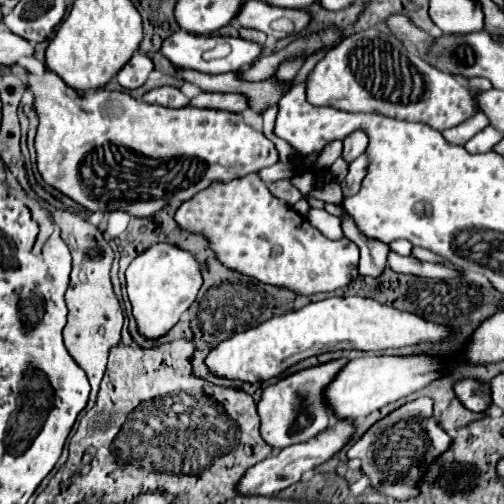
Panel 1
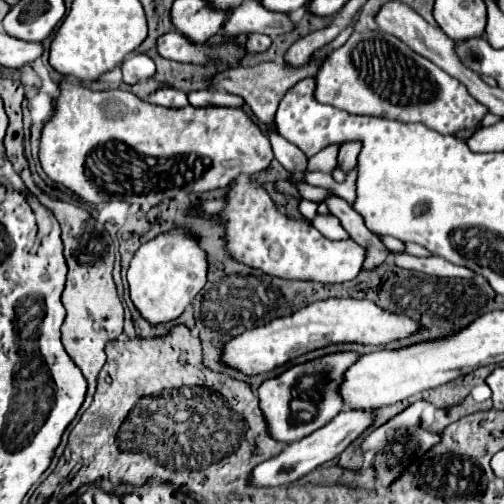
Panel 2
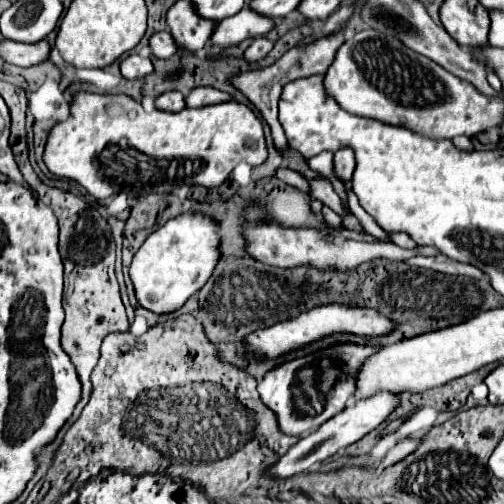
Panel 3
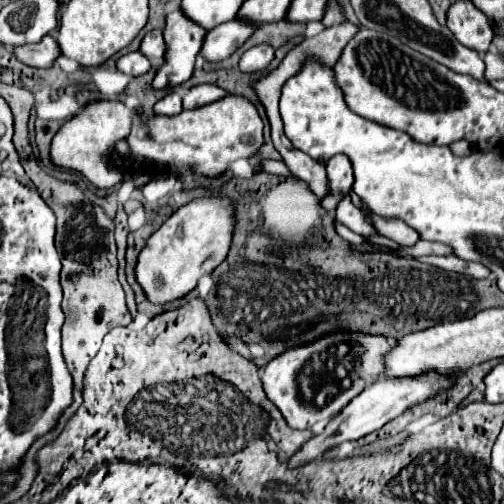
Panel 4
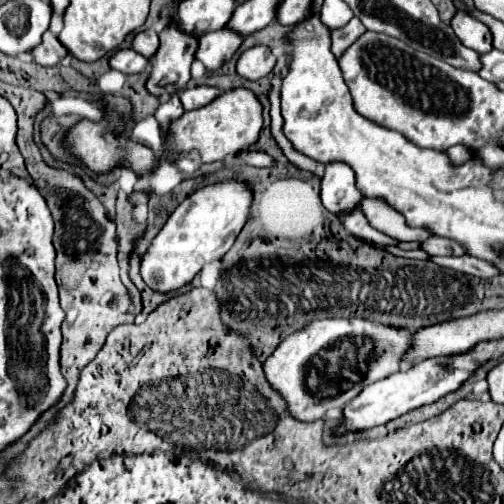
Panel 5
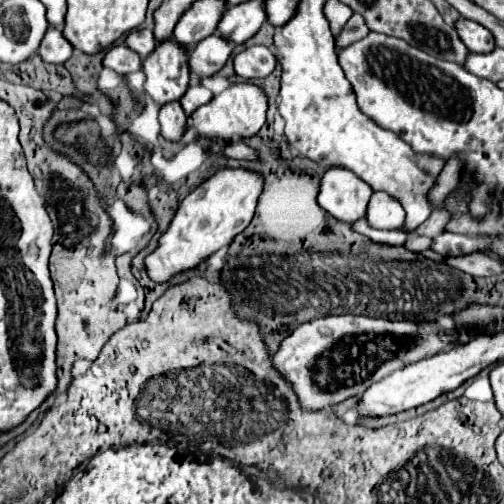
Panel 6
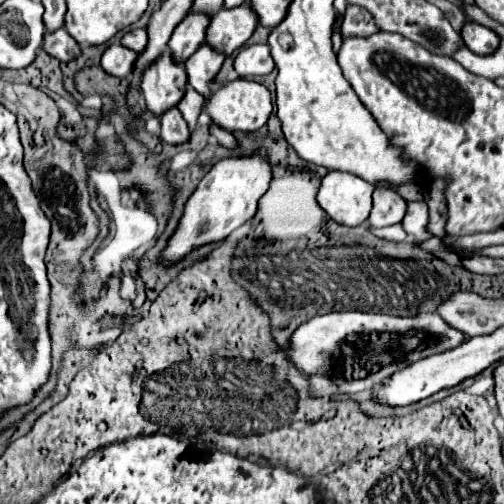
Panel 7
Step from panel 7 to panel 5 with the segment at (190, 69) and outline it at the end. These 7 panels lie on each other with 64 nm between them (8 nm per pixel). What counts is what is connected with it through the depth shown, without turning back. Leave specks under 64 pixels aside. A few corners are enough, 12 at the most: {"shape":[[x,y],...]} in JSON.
{"shape":[[232,28],[200,36],[196,58],[206,70],[220,68],[244,36]]}

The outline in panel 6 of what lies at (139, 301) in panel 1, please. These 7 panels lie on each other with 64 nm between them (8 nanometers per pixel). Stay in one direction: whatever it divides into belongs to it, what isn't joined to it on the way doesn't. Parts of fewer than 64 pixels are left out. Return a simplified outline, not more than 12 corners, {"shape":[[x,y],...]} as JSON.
{"shape":[[220,170],[178,206],[144,264],[170,282],[252,220],[262,176]]}

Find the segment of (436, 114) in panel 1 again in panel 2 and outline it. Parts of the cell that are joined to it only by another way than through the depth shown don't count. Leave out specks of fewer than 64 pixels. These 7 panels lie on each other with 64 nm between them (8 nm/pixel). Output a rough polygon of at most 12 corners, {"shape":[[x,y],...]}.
{"shape":[[354,32],[316,100],[440,134],[488,112],[396,36]]}

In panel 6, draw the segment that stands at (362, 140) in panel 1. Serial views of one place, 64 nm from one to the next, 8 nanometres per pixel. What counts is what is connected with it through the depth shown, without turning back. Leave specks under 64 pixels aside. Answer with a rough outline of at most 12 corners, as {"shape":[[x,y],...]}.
{"shape":[[332,166],[318,204],[352,224],[366,216],[372,188],[348,168]]}

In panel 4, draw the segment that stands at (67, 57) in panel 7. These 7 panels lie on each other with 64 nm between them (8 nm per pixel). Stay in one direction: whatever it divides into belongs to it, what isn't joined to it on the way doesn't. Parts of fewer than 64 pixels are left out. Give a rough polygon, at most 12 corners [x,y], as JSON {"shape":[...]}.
{"shape":[[52,36],[12,48],[16,60],[48,68],[60,50]]}

